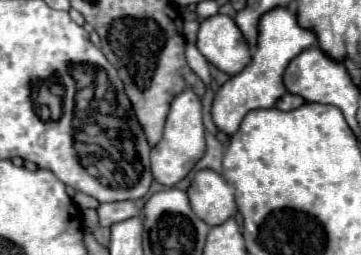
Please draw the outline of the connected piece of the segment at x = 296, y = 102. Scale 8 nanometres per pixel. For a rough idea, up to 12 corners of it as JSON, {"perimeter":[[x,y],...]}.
{"perimeter":[[287,94],[275,104],[281,110],[293,110],[305,104],[299,94]]}

